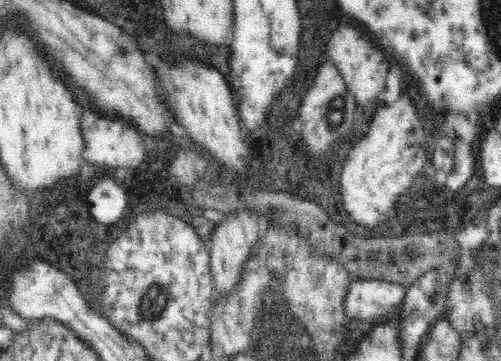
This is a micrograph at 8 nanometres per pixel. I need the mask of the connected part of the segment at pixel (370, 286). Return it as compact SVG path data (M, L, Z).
M350 276L348 288L342 298L344 314L378 322L386 317L387 310L404 302L404 290L398 284Z

